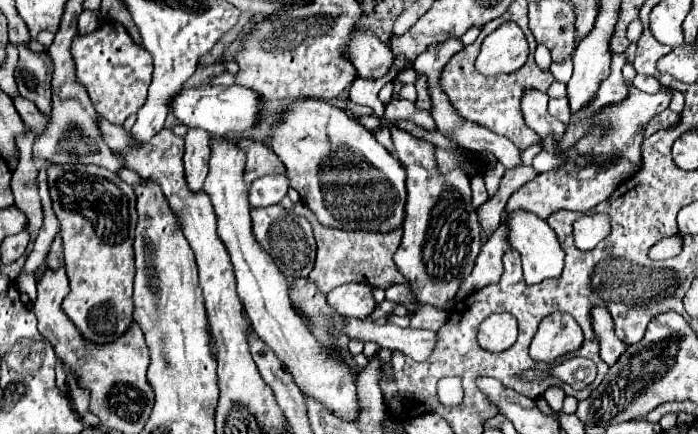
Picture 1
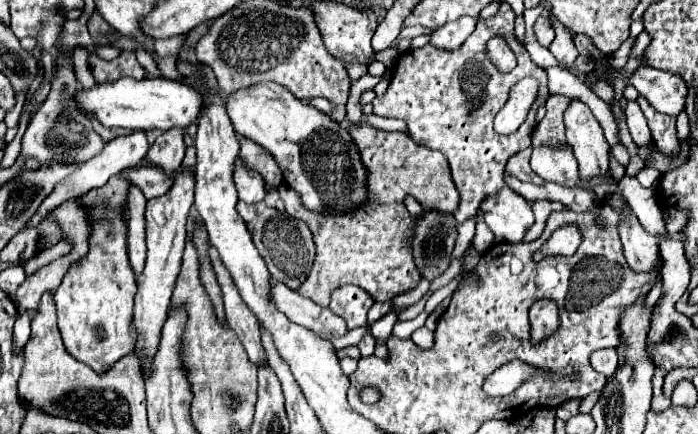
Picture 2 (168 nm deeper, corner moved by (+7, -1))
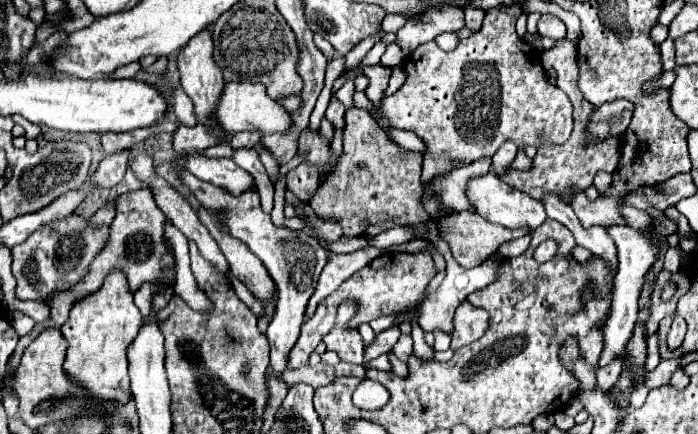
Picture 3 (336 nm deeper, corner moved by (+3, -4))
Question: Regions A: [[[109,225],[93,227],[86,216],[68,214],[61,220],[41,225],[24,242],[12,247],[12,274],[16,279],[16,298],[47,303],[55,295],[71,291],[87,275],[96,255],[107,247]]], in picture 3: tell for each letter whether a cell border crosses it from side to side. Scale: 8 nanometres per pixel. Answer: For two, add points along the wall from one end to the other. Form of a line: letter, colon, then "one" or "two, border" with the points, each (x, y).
A: one

